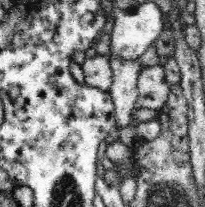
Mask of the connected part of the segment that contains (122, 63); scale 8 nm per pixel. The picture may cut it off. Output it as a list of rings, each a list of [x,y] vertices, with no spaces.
[[[115,55],[109,56],[110,66],[113,72],[113,81],[108,89],[114,103],[116,127],[126,128],[129,126],[131,113],[137,106],[138,100],[138,77],[143,67],[141,58],[122,59]]]

